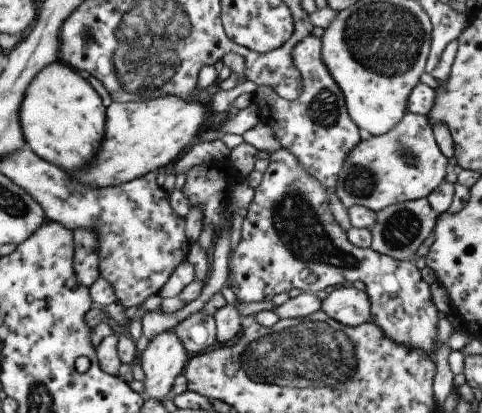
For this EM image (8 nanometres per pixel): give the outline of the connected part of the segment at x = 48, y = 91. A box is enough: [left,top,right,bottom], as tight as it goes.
[18,60,104,169]

